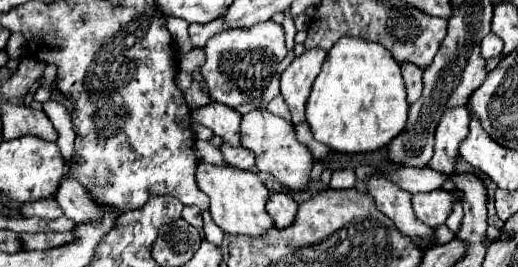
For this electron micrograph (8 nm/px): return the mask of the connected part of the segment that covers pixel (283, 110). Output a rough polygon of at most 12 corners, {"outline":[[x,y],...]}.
{"outline":[[281,96],[269,102],[267,110],[291,122],[289,106]]}

